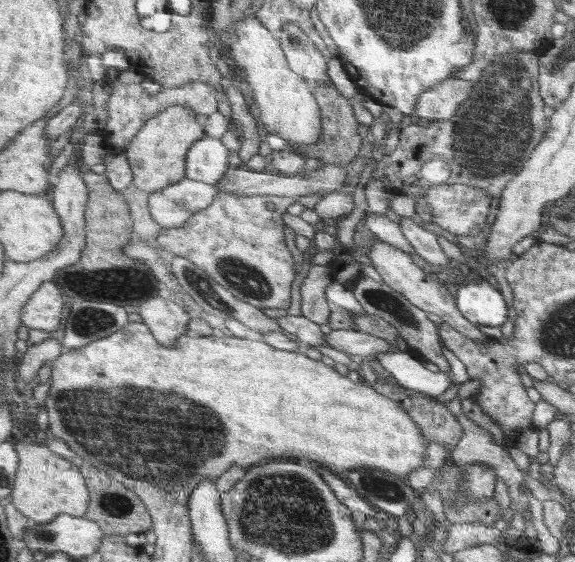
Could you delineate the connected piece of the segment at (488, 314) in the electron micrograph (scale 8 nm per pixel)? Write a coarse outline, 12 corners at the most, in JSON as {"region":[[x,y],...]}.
{"region":[[480,276],[458,284],[455,301],[475,325],[506,322],[502,294]]}

